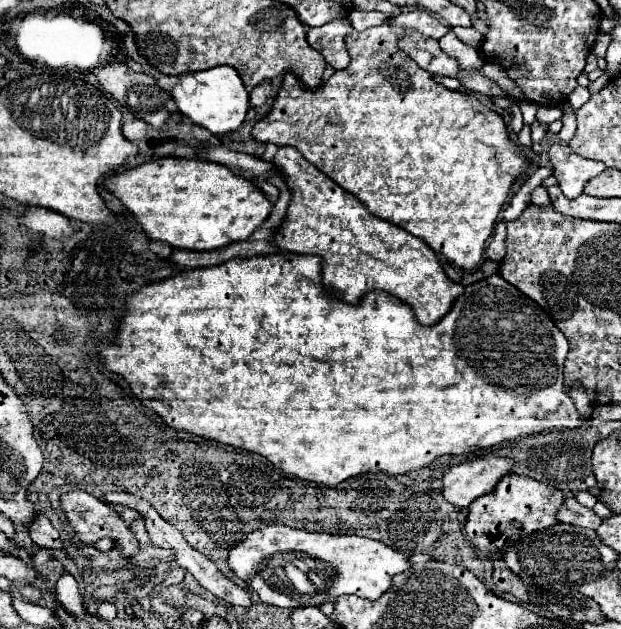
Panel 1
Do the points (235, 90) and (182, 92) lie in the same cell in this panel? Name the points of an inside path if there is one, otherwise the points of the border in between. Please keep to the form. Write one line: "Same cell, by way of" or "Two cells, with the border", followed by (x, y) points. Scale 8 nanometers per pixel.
Same cell, by way of (203, 98)

